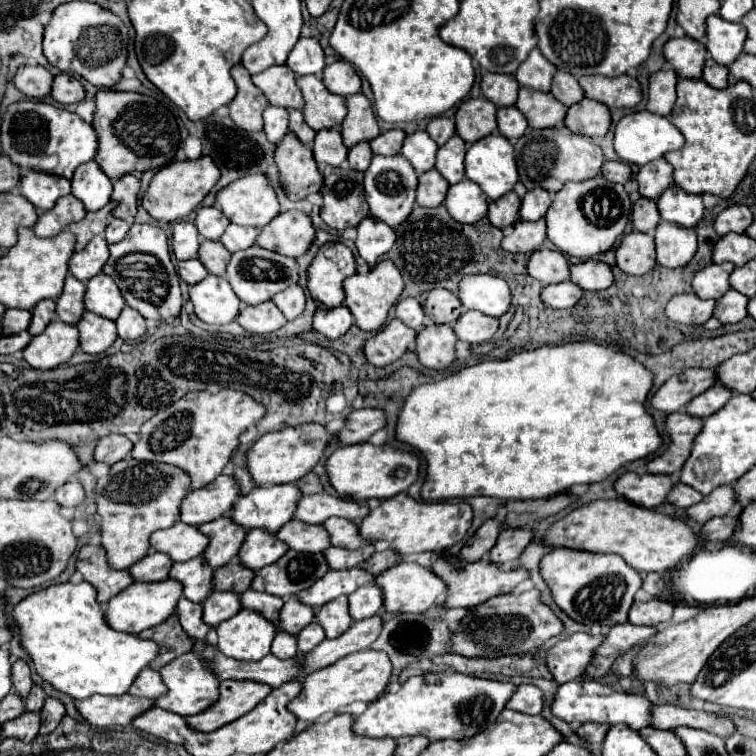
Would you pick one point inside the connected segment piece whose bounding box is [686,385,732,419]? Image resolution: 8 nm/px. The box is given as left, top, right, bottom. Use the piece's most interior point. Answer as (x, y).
(715, 398)

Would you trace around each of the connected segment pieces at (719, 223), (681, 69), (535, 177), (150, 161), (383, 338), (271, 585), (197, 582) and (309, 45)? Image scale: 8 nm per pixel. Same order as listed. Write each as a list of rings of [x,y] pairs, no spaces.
[[[730,205],[722,213],[718,213],[718,217],[714,221],[714,229],[718,231],[718,235],[726,235],[730,231],[744,233],[752,225],[752,221],[754,221],[754,215],[752,215],[750,207]]]
[[[692,37],[670,39],[664,45],[664,57],[674,67],[678,77],[698,79],[698,77],[702,77],[706,45],[700,41],[694,41]]]
[[[528,129],[516,145],[516,159],[518,159],[518,173],[520,181],[526,189],[546,189],[556,193],[564,187],[566,181],[586,181],[600,175],[600,167],[604,163],[602,149],[584,135],[574,135],[570,129]]]
[[[100,89],[96,95],[98,111],[94,115],[94,129],[100,137],[100,151],[96,163],[114,181],[126,173],[144,173],[168,165],[180,147],[180,129],[174,115],[154,97],[140,93],[124,93]]]
[[[392,319],[382,331],[378,331],[374,337],[366,341],[364,345],[366,359],[376,367],[394,363],[408,351],[408,345],[414,339],[416,339],[414,329],[406,327],[400,319]]]
[[[286,551],[276,563],[254,573],[252,589],[276,597],[296,595],[298,591],[312,587],[322,575],[326,575],[326,571],[330,571],[330,567],[322,553]]]
[[[194,557],[184,563],[172,563],[170,579],[180,581],[184,587],[184,597],[200,603],[212,593],[212,567],[206,567],[202,557]]]
[[[300,37],[290,51],[286,65],[296,75],[320,75],[326,67],[324,51],[314,37]]]

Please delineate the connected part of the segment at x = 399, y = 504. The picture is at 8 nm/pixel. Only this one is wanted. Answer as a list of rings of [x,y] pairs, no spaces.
[[[398,493],[390,499],[380,501],[380,505],[376,509],[372,509],[360,523],[358,523],[358,531],[362,539],[368,541],[378,541],[384,539],[390,543],[390,549],[396,551],[400,557],[412,555],[412,553],[442,553],[444,549],[452,547],[454,543],[458,543],[466,531],[472,525],[472,507],[468,503],[418,503],[412,497],[408,497],[406,493]]]

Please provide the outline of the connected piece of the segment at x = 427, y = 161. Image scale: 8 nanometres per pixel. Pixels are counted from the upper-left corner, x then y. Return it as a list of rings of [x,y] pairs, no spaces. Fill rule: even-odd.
[[[416,131],[416,133],[408,135],[402,145],[402,155],[412,163],[412,167],[418,171],[418,175],[434,167],[436,151],[438,151],[438,145],[430,139],[430,135],[426,131]]]

